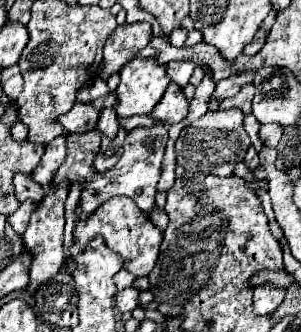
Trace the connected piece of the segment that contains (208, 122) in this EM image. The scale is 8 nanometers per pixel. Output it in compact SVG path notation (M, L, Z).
M236 107L228 111L208 111L202 119L194 121L194 125L186 127L176 141L176 163L188 171L212 173L220 177L230 177L234 173L236 163L240 163L250 147L250 137L242 125L244 113Z

